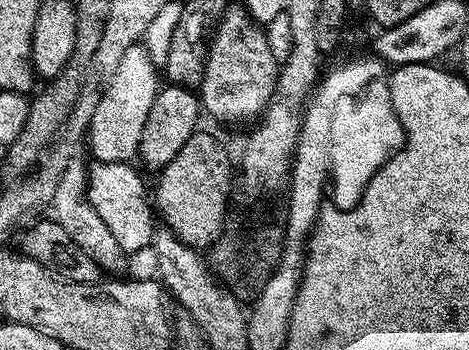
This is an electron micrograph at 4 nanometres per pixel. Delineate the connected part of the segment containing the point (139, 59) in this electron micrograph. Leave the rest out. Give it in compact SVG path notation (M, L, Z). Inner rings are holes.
M142 43L125 50L113 78L109 78L109 86L105 86L101 94L101 102L97 102L97 110L93 110L89 141L91 140L91 152L98 163L121 164L136 159L141 130L145 130L145 118L149 118L149 106L153 106L153 98L161 87L158 75L160 76L157 65L151 61L151 55Z

